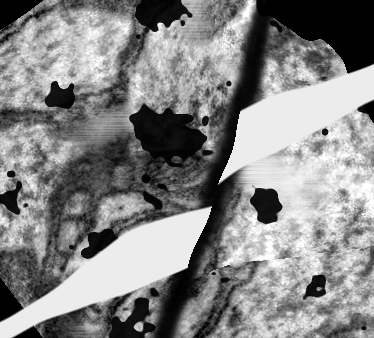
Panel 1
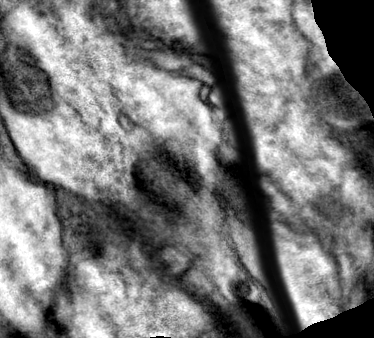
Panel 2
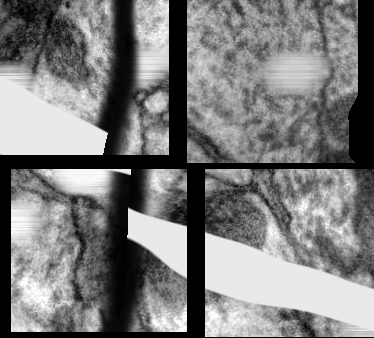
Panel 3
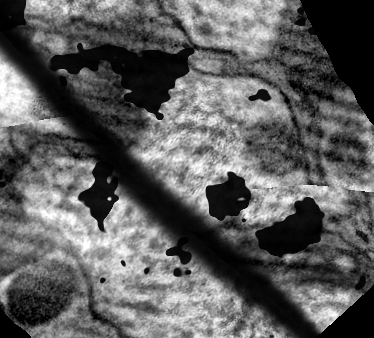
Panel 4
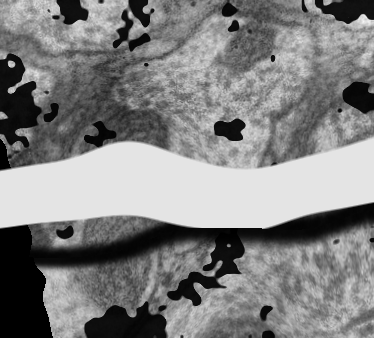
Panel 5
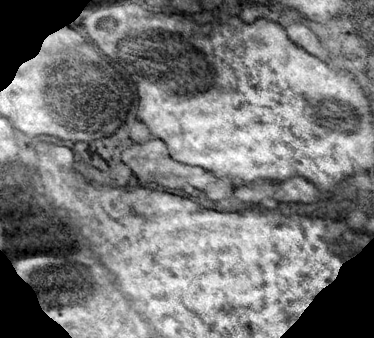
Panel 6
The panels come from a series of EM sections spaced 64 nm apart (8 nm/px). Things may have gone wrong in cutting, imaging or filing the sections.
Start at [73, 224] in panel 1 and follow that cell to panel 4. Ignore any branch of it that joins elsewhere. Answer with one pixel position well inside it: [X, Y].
[56, 45]

